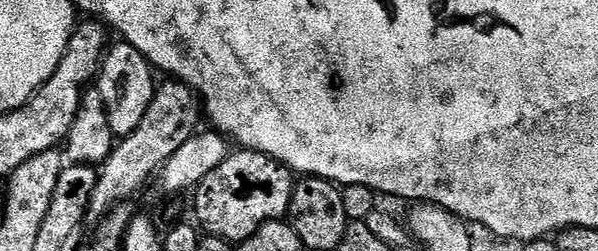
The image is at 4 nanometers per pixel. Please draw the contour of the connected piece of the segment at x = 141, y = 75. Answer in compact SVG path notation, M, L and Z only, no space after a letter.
M118 40L115 46L113 43L103 54L102 64L96 79L96 89L100 92L100 96L106 105L108 124L119 139L128 137L132 132L136 132L136 128L140 128L140 120L144 120L144 112L148 112L148 104L152 104L152 96L156 89L154 74L156 75L156 70L150 65L150 59L145 58L139 50L132 48L125 40Z

